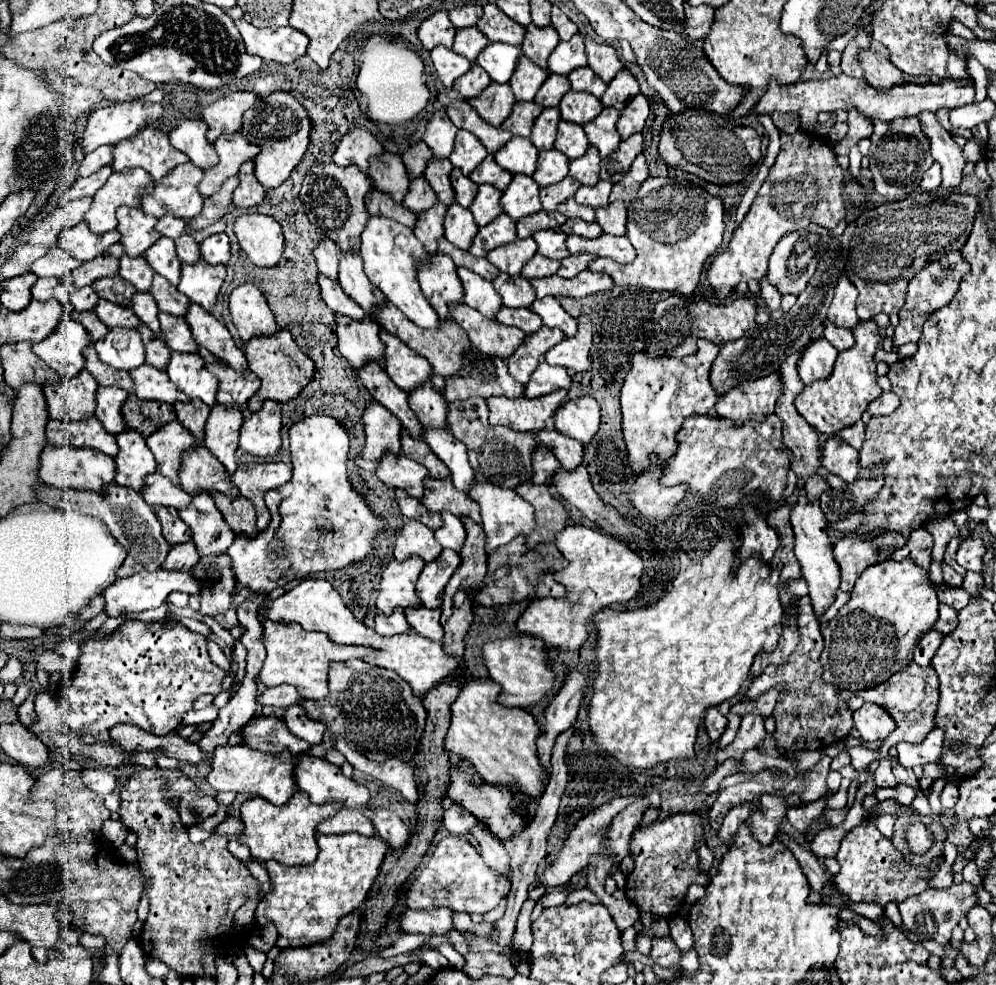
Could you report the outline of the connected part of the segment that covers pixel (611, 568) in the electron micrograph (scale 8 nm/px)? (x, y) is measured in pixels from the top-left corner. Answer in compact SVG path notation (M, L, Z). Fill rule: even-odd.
M568 525L556 535L556 547L570 561L570 565L558 573L558 581L570 591L566 599L532 599L528 609L518 619L518 631L532 633L546 641L550 647L578 649L588 639L588 623L600 611L612 603L630 601L640 589L640 577L644 571L642 559L622 541L602 535L584 525Z

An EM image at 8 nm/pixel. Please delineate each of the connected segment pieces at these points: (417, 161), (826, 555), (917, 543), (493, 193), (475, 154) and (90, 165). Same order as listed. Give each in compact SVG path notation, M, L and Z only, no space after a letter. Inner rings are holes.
M424 143L412 145L412 147L402 155L402 161L404 161L406 169L408 169L410 181L414 181L414 179L418 179L418 177L424 175L424 169L426 169L430 157L432 157L432 151L430 151L428 145L424 145Z
M804 491L798 497L798 503L792 509L790 515L790 523L794 529L794 537L796 537L796 545L794 545L794 553L798 563L802 565L802 577L808 583L810 589L810 599L812 599L812 607L816 617L822 617L824 611L834 603L836 599L836 589L840 585L840 567L836 565L834 553L832 553L832 543L828 537L828 521L818 505L818 501L808 501L804 497Z
M916 529L910 533L908 543L902 549L896 549L896 553L892 553L892 559L902 561L906 557L912 557L920 567L928 569L928 565L932 563L930 551L932 551L932 535L926 529Z
M480 185L478 187L478 195L476 195L476 199L474 199L472 207L470 207L470 211L472 211L474 221L476 221L478 227L488 225L500 213L504 213L504 209L500 205L500 197L502 197L502 191L498 191L492 185Z
M458 131L454 151L450 155L450 163L454 167L458 167L464 175L470 175L482 163L482 159L486 155L488 155L488 151L476 139L476 135L472 135L468 131Z
M104 145L104 147L100 147L100 149L88 153L88 155L82 159L82 163L80 163L78 175L80 175L80 177L92 175L92 173L96 173L100 167L112 163L112 149L114 149L114 147Z

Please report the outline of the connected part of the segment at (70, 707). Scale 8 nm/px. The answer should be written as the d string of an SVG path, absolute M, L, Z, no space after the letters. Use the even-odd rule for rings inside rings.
M126 619L118 629L108 633L102 639L86 637L80 643L80 659L76 663L76 669L72 673L70 685L60 689L60 707L64 711L64 719L70 727L68 733L54 731L50 733L50 741L60 753L68 757L82 757L84 761L98 763L102 767L122 767L122 765L134 765L132 753L114 743L108 735L108 731L116 723L134 723L146 733L152 735L166 735L174 730L178 723L182 722L183 715L192 709L193 702L203 694L218 695L222 690L222 682L225 672L210 663L210 655L206 649L206 637L198 635L190 629L186 629L180 621L174 625L168 621L158 623L144 623ZM82 735L92 735L96 743L88 745L82 743Z

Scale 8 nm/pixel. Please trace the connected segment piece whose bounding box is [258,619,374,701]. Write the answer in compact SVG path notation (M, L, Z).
M262 619L262 625L264 625L264 645L266 645L268 655L266 655L266 661L264 661L264 667L258 675L258 679L266 687L274 687L274 685L282 685L282 683L294 685L304 699L318 701L318 699L328 697L330 663L348 661L352 657L364 659L368 653L374 653L374 649L366 649L366 647L336 645L334 641L328 639L326 633L306 631L306 629L300 629L300 625L274 623L268 619Z

